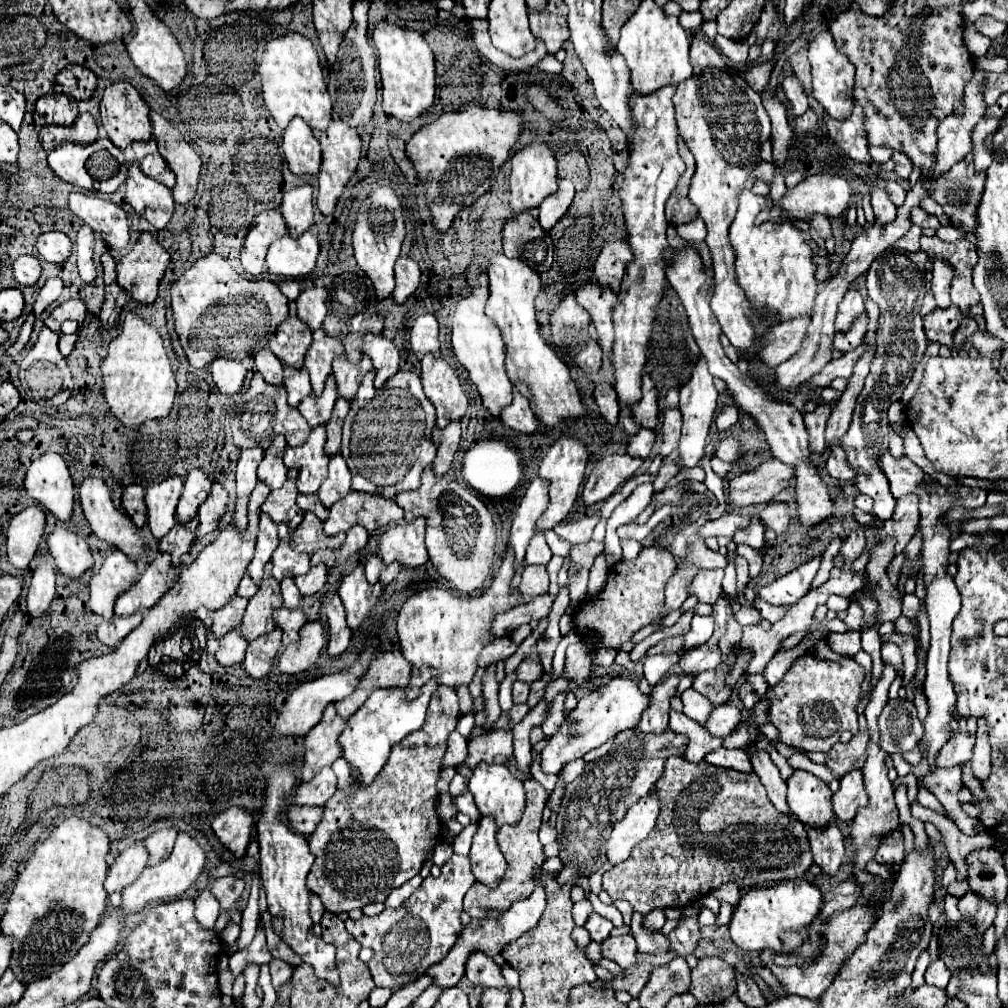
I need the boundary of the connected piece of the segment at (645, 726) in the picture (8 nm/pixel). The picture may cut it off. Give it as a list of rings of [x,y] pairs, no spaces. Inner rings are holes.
[[[668,675],[662,683],[658,683],[650,693],[652,693],[652,701],[648,705],[648,709],[644,711],[642,717],[642,731],[646,733],[664,733],[668,727],[668,709],[670,709],[670,699],[676,695],[678,691],[678,683],[680,677],[678,675]]]

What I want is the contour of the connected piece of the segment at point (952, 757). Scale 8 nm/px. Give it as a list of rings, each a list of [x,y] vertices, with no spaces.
[[[956,733],[956,735],[940,749],[940,757],[936,757],[936,765],[938,765],[938,767],[960,765],[960,763],[972,759],[972,747],[974,747],[974,735]]]

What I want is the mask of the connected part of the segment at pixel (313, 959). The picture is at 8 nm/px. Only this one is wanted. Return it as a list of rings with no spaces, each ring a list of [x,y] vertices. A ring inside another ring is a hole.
[[[282,765],[274,767],[274,771],[268,775],[268,787],[264,795],[264,809],[260,813],[260,823],[258,823],[258,841],[260,841],[260,879],[262,887],[268,897],[268,913],[272,917],[282,919],[282,929],[280,929],[280,939],[300,955],[300,959],[308,965],[312,965],[314,975],[338,985],[338,969],[336,969],[336,949],[330,943],[324,943],[322,937],[318,937],[312,931],[312,919],[310,919],[310,891],[306,887],[306,875],[314,863],[314,855],[308,849],[308,843],[304,835],[292,833],[280,819],[278,819],[278,809],[282,801],[290,795],[294,789],[294,769],[292,765]]]

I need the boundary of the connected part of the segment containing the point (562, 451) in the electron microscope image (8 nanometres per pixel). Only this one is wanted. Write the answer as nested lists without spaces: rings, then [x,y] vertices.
[[[560,437],[546,453],[546,457],[540,461],[540,479],[548,481],[548,497],[550,497],[550,505],[548,509],[542,513],[540,521],[536,523],[536,531],[548,531],[554,529],[572,509],[576,497],[578,497],[578,489],[580,483],[584,479],[584,469],[586,469],[586,461],[588,461],[588,451],[586,445],[578,439],[572,437]]]

